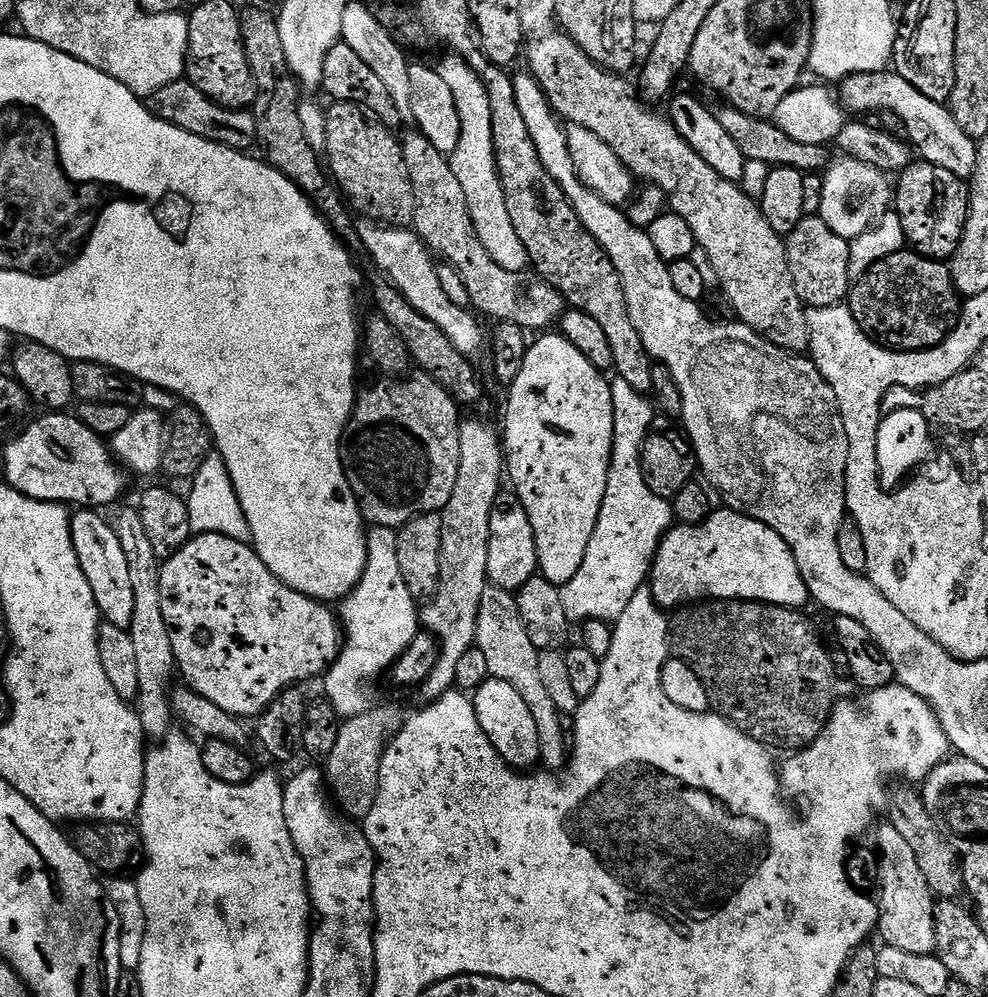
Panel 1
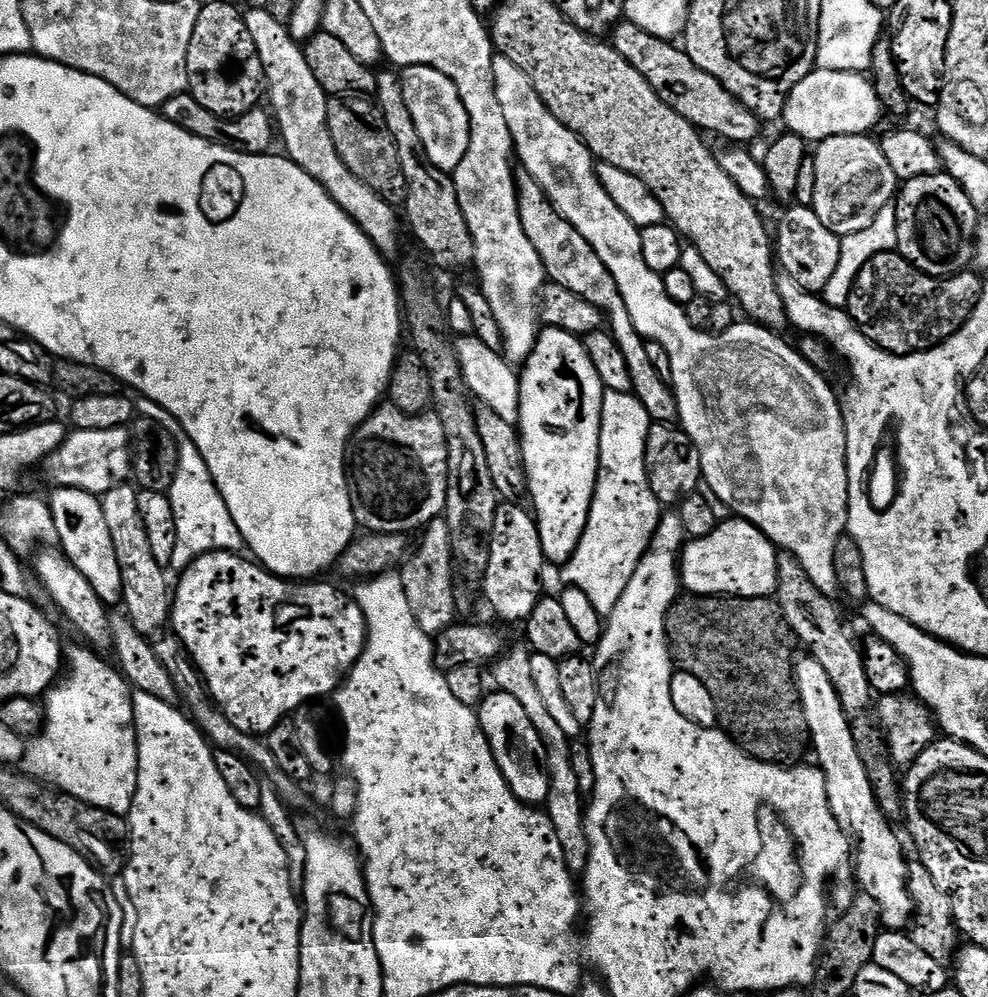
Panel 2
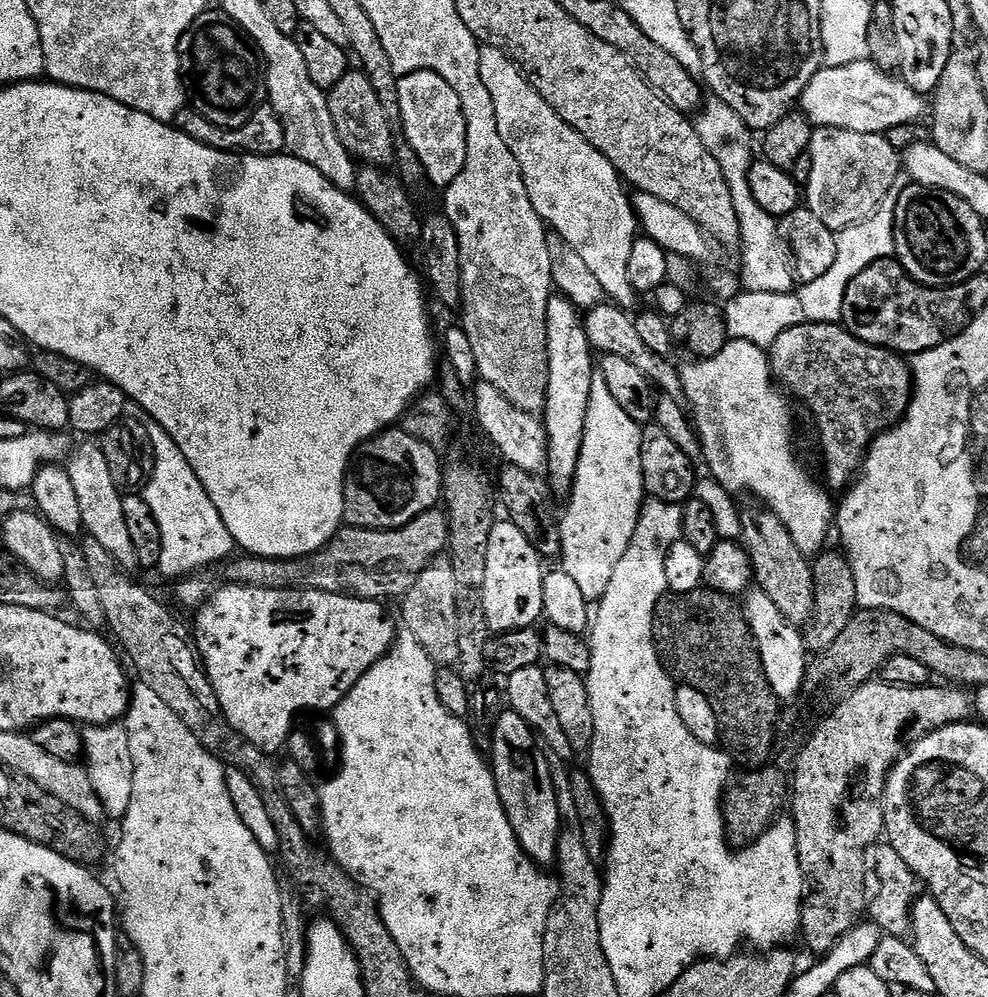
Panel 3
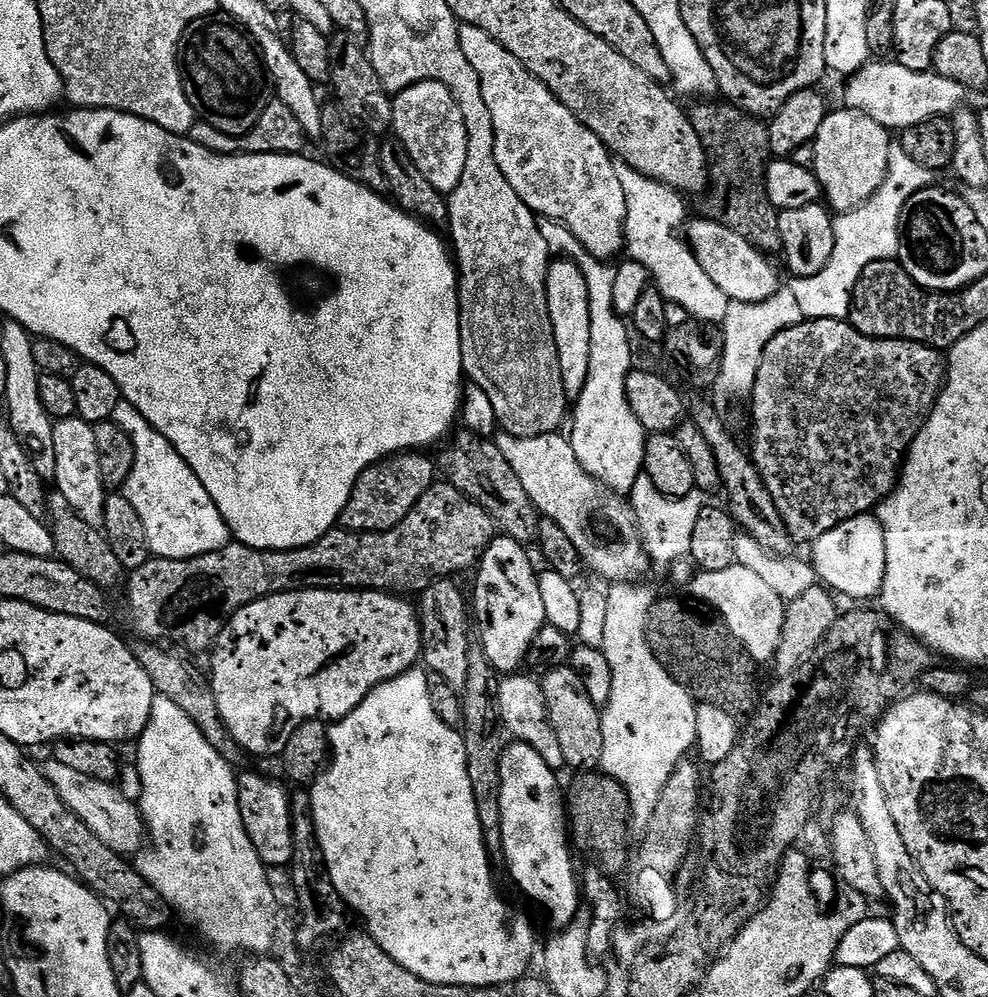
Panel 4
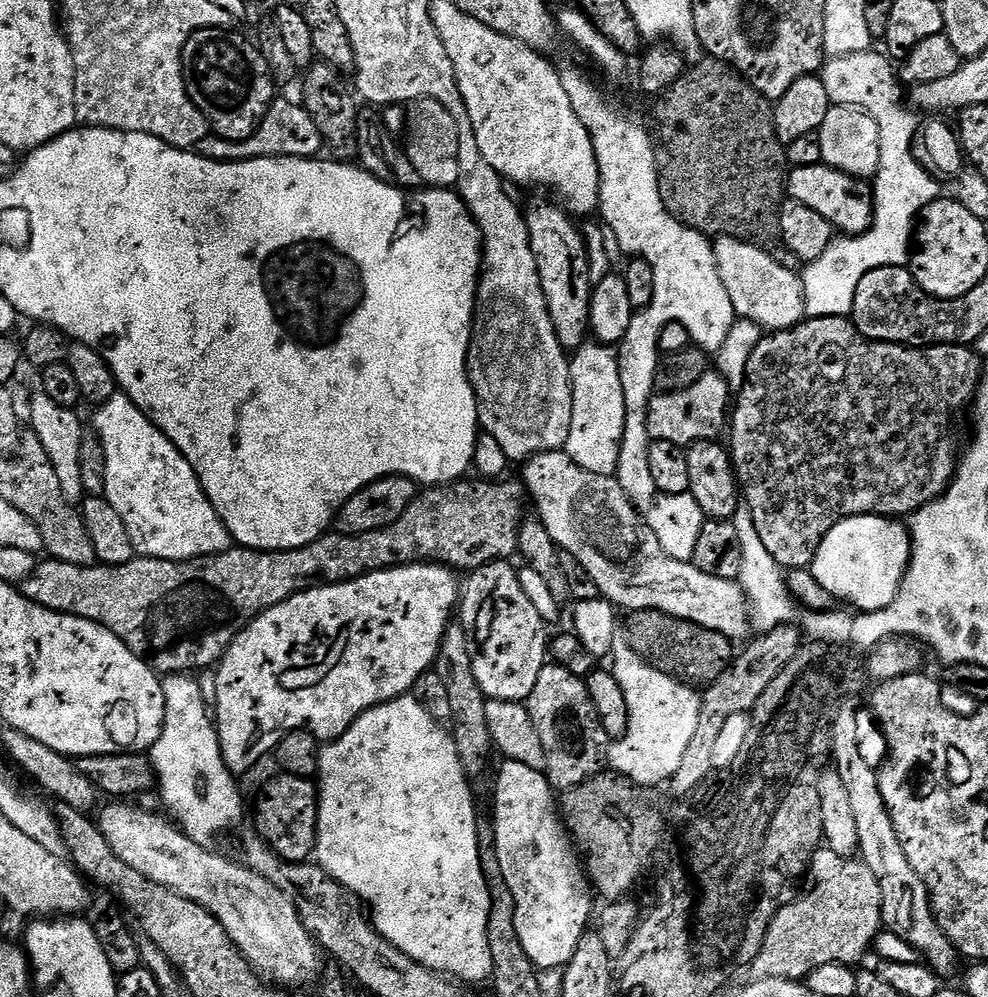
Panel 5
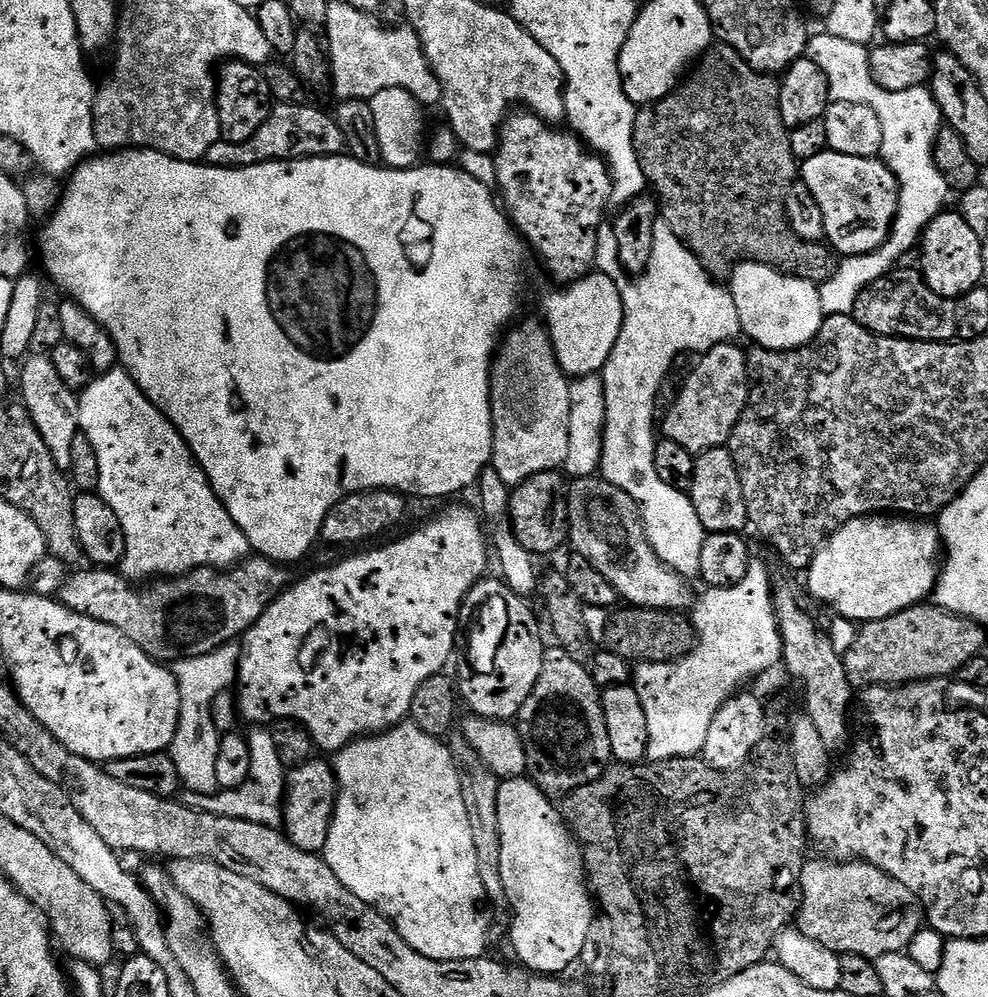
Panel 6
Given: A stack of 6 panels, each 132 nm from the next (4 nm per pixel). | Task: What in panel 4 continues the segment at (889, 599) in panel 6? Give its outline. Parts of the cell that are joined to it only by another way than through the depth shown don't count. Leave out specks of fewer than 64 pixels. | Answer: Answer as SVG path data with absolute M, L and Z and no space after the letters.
M875 515L855 516L838 526L834 526L834 530L822 534L822 538L815 540L810 551L812 551L810 563L816 569L817 577L833 593L839 594L841 592L842 595L849 596L852 600L868 600L871 596L872 599L879 597L880 587L886 572L886 540L879 519Z

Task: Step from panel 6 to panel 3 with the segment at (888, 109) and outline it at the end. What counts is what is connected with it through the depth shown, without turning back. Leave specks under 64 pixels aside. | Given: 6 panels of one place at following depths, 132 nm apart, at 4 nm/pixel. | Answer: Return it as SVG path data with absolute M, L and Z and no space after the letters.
M902 172L894 180L890 193L874 215L868 217L867 220L863 220L860 224L844 228L843 231L837 233L834 264L826 274L822 274L821 278L803 285L798 292L804 314L809 323L839 323L843 319L845 294L850 282L867 266L872 265L874 261L889 259L895 253L896 242L893 224L896 217L896 208L902 191L906 190L910 184L909 175Z

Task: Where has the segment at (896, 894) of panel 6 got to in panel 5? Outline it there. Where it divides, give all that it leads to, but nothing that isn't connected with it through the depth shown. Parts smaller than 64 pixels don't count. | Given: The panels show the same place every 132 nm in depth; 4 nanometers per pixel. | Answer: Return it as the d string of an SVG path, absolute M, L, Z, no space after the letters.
M826 846L816 849L812 855L810 877L812 885L805 896L797 895L792 903L778 910L778 914L770 922L760 946L760 952L753 957L750 971L757 980L762 978L786 978L803 981L818 966L827 964L855 965L855 960L863 958L876 943L876 935L882 930L882 890L878 886L878 878L870 874L870 866L866 866L859 858L840 856Z

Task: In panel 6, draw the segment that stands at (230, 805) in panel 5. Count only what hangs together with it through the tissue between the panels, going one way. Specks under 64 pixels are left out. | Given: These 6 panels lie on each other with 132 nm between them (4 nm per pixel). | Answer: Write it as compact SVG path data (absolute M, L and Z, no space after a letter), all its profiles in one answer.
M239 643L223 644L210 654L177 660L171 665L172 674L178 682L180 717L178 730L172 739L170 755L180 775L181 785L192 792L211 794L217 791L218 773L214 770L214 762L218 762L222 734L214 726L212 703L220 692L229 691L237 683L241 651Z

